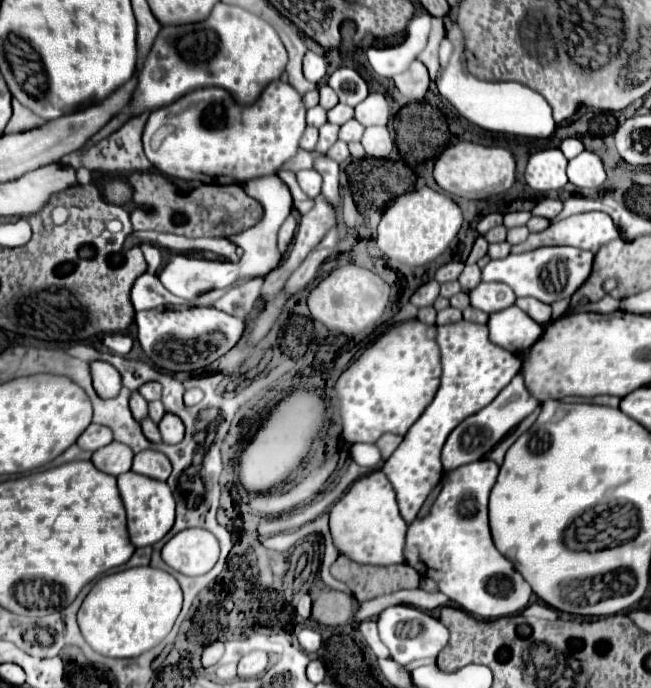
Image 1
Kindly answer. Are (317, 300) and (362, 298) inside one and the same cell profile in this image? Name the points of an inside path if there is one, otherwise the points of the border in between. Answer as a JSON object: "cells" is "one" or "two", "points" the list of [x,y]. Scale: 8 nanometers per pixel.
{"cells":"one","points":[[340,298]]}

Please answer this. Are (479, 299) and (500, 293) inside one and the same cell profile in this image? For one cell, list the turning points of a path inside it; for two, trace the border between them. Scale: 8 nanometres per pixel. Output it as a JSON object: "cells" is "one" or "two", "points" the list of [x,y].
{"cells":"one","points":[[485,288]]}

